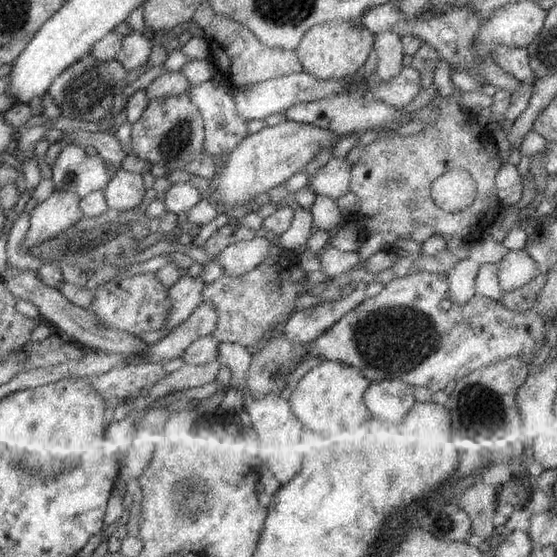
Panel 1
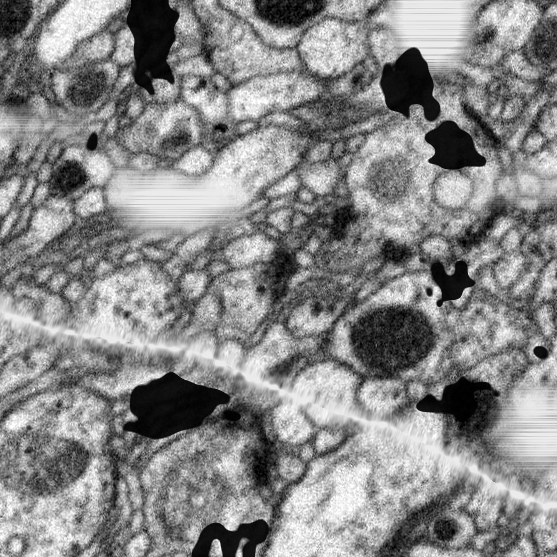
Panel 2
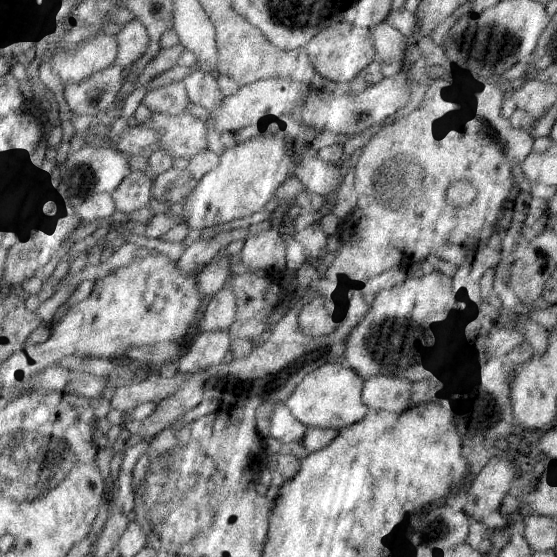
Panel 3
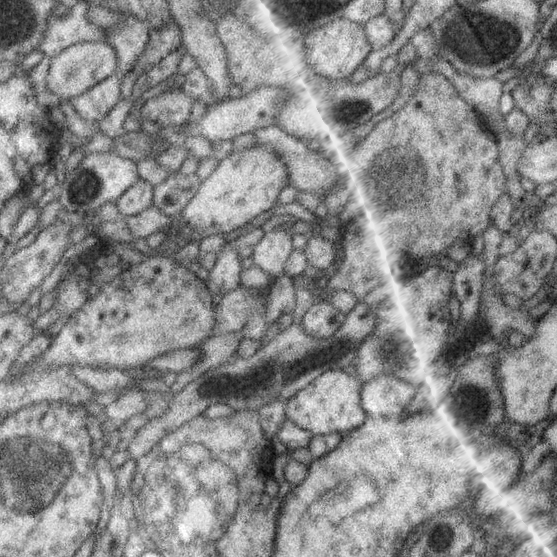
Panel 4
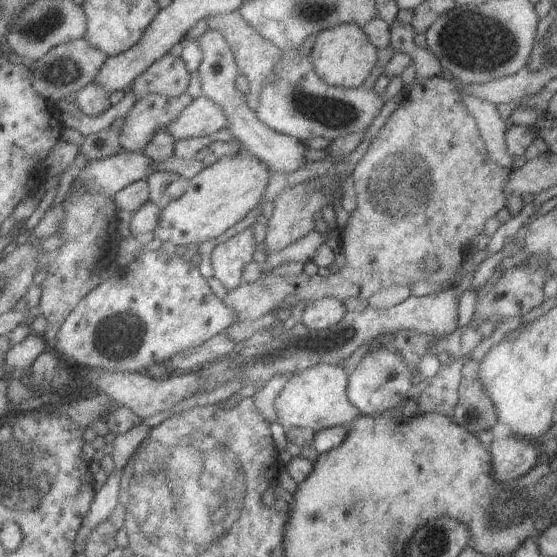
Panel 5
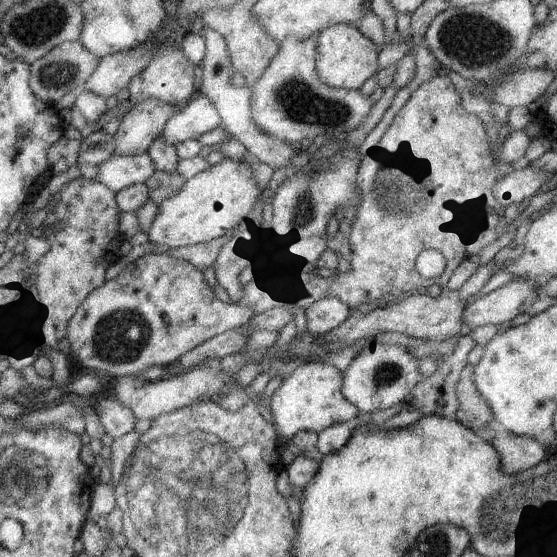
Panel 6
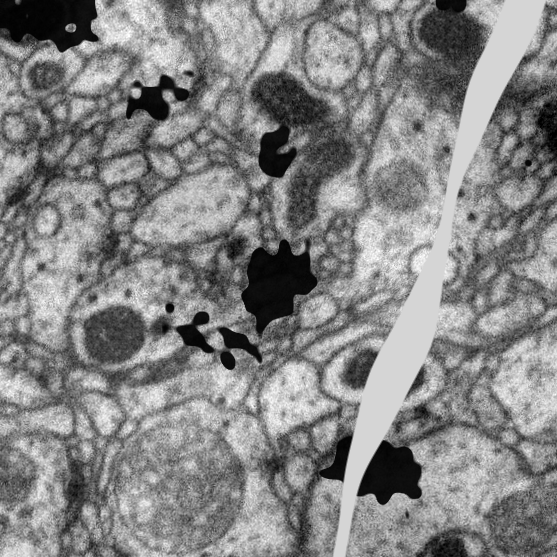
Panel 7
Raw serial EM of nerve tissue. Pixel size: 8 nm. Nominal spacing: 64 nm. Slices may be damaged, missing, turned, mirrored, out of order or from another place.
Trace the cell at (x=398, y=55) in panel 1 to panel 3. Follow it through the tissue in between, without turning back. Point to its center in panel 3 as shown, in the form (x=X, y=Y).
(x=389, y=44)

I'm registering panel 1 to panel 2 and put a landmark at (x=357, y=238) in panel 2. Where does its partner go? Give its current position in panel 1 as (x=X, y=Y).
(x=358, y=241)

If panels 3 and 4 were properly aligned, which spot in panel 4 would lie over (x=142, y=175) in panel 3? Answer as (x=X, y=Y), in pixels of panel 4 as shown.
(x=145, y=181)

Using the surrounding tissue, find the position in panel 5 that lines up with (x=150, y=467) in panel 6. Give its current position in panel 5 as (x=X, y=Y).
(x=150, y=467)

